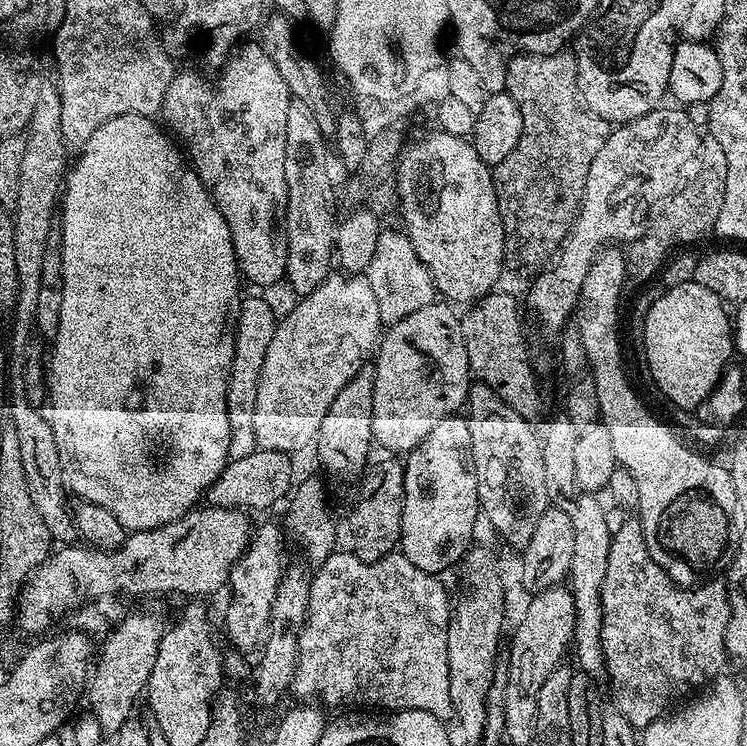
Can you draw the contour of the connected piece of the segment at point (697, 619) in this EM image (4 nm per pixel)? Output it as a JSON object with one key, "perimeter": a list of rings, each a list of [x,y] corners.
{"perimeter":[[[625,519],[622,530],[612,534],[610,558],[606,562],[606,582],[602,582],[602,654],[606,658],[606,670],[608,671],[606,684],[607,687],[612,687],[611,703],[620,711],[622,718],[626,718],[626,722],[633,724],[637,730],[648,728],[650,722],[660,719],[677,702],[683,701],[689,694],[703,689],[705,685],[721,675],[725,671],[724,660],[726,661],[728,656],[724,643],[726,642],[726,626],[731,617],[728,585],[723,579],[712,578],[691,588],[681,588],[680,585],[670,579],[666,574],[666,570],[662,570],[662,566],[658,566],[658,562],[654,562],[654,558],[650,558],[650,550],[646,550],[646,538],[642,534],[642,526],[639,519]]]}

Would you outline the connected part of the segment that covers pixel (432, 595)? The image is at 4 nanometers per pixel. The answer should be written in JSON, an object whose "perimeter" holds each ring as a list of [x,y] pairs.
{"perimeter":[[[334,550],[327,558],[319,561],[317,572],[312,576],[310,586],[310,602],[308,616],[304,620],[304,628],[299,634],[298,654],[296,655],[296,669],[290,689],[294,697],[301,696],[301,701],[312,702],[317,696],[321,705],[329,704],[332,708],[340,708],[345,704],[348,710],[422,710],[426,714],[434,714],[434,718],[448,722],[453,719],[452,703],[450,702],[450,666],[446,658],[446,638],[448,637],[448,618],[450,615],[450,600],[444,589],[443,579],[437,578],[426,570],[418,570],[410,558],[397,550],[388,556],[378,558],[367,564],[362,562],[350,550]]]}

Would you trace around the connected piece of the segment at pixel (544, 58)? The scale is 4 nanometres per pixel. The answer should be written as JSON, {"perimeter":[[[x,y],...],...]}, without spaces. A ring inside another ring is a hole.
{"perimeter":[[[561,50],[559,52],[517,54],[508,62],[506,82],[504,83],[508,95],[514,98],[514,102],[518,102],[518,110],[522,110],[522,138],[518,138],[518,146],[514,146],[514,150],[510,150],[510,154],[506,154],[506,158],[502,158],[502,162],[495,165],[496,201],[498,202],[498,210],[504,227],[504,239],[510,245],[511,255],[513,252],[522,263],[536,264],[535,266],[547,264],[548,257],[558,250],[558,246],[566,238],[566,234],[576,217],[576,211],[579,210],[582,202],[582,194],[586,186],[586,174],[590,174],[590,162],[594,162],[594,157],[598,155],[598,150],[602,149],[602,144],[606,142],[610,133],[608,121],[601,118],[601,116],[595,116],[593,112],[589,112],[584,107],[580,99],[580,90],[576,86],[576,58],[575,55],[568,53],[567,56],[566,53],[567,51]]]}

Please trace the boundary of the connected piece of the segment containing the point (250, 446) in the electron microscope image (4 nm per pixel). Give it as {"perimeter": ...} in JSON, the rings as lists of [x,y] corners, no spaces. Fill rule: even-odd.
{"perimeter":[[[245,295],[236,313],[236,337],[234,338],[234,358],[230,366],[226,410],[230,418],[229,460],[246,458],[258,451],[254,438],[254,402],[258,402],[258,378],[262,374],[262,362],[266,362],[266,346],[274,338],[278,316],[260,296]]]}

